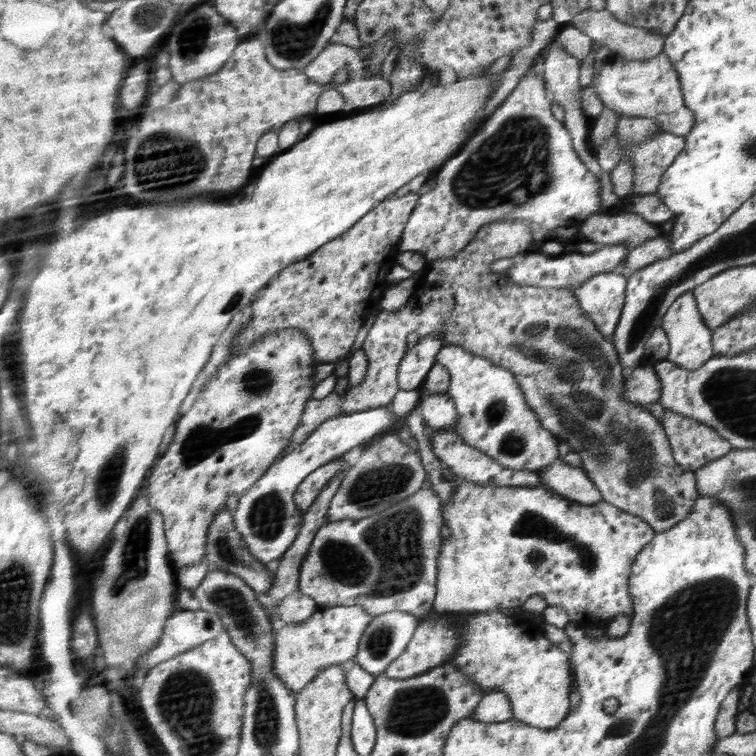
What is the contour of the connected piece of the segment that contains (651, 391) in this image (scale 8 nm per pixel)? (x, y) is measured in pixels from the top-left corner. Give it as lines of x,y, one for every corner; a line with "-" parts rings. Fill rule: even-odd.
637,367
625,378
625,394
623,397
631,404
647,407
661,399
664,385
654,367

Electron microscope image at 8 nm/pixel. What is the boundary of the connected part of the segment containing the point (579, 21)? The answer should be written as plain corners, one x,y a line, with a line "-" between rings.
589,8
576,14
569,24
578,27
584,34
587,34
595,42
596,46
608,47
612,55
618,56
620,60
626,62
636,62
636,60
650,60
658,56
664,50
664,38
660,34
654,34
650,30
630,26
620,22
613,17
613,13
608,10
590,10

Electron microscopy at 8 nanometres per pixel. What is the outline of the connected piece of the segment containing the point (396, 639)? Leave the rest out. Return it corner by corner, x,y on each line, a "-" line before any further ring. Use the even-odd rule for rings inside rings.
388,612
373,618
362,635
355,663
366,672
379,676
408,646
420,623
418,617
406,612

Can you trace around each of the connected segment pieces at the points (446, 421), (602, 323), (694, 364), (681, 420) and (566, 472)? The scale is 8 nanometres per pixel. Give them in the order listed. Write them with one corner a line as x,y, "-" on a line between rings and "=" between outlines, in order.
421,390
421,411
426,426
430,426
432,430
454,429
458,426
459,415
453,398
447,391
441,394
426,395
425,390
=
614,271
598,273
569,291
578,298
581,307
607,339
616,335
624,314
629,279
=
688,294
674,302
661,320
661,327
669,338
669,354
666,360
670,360
680,368
692,371
713,359
713,332
698,311
693,296
=
665,410
661,423
672,445
674,460
682,469
698,472
734,449
717,429
692,417
=
558,458
557,462
550,463
548,468
542,468
536,474
542,484
554,488
571,501
589,505
603,500
601,491
590,481
585,470
570,466
563,459

